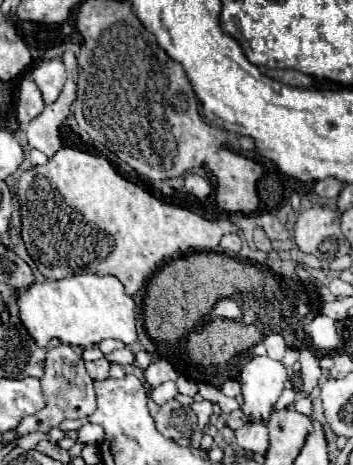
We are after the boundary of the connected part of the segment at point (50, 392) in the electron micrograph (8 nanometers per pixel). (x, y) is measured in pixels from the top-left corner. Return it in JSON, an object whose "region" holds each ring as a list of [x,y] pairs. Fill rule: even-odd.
{"region":[[[60,344],[48,352],[44,376],[40,382],[42,382],[42,392],[46,396],[46,406],[40,412],[36,412],[20,422],[20,426],[16,428],[18,438],[26,436],[30,432],[38,432],[38,430],[48,432],[50,428],[58,426],[66,418],[86,418],[96,410],[96,396],[94,396],[94,388],[92,388],[92,378],[88,376],[86,368],[84,368],[84,360],[70,346]]]}

